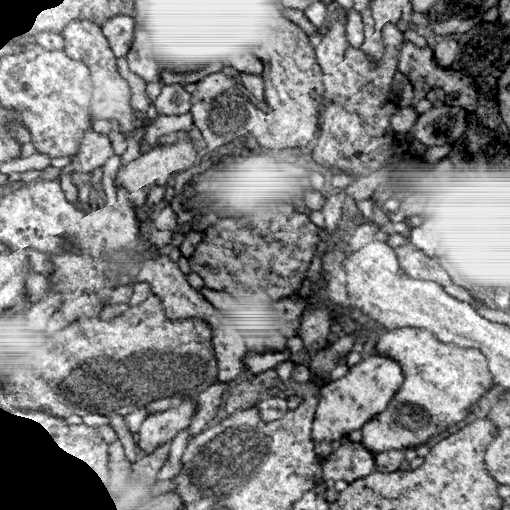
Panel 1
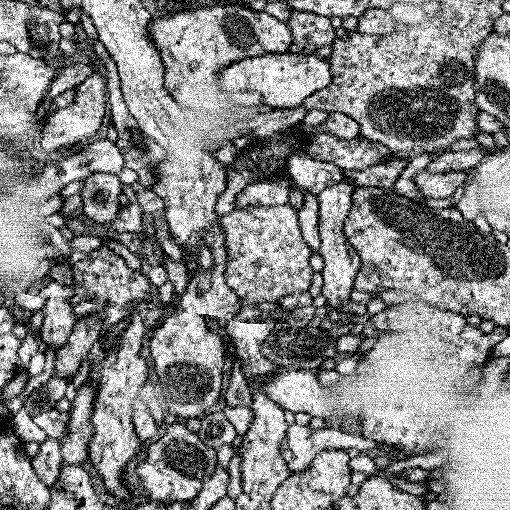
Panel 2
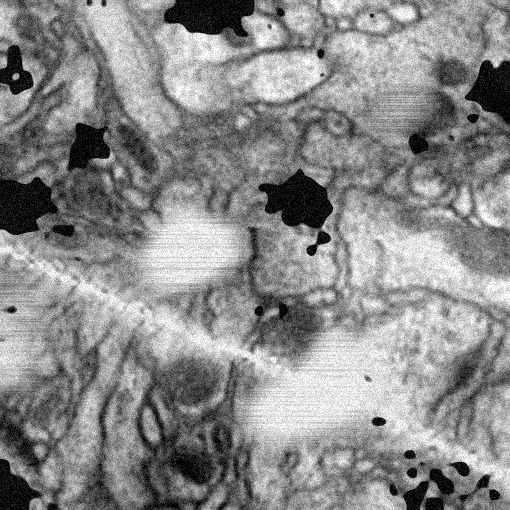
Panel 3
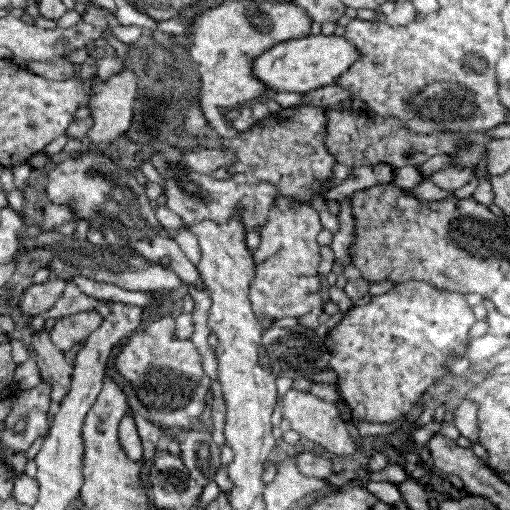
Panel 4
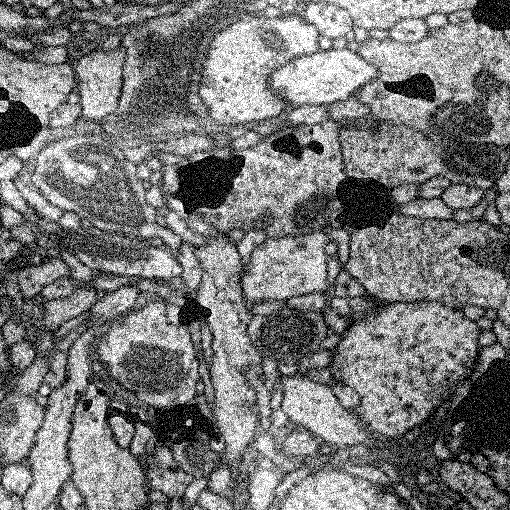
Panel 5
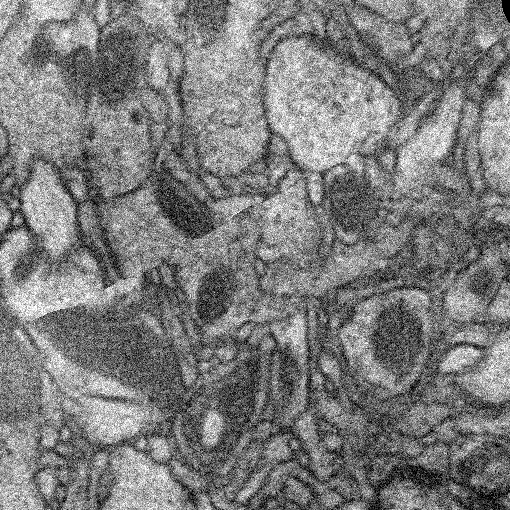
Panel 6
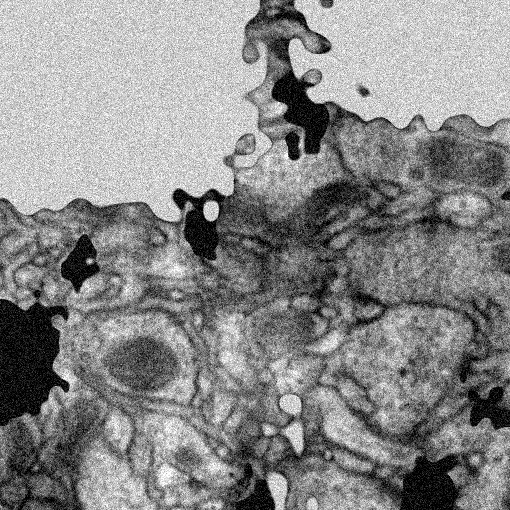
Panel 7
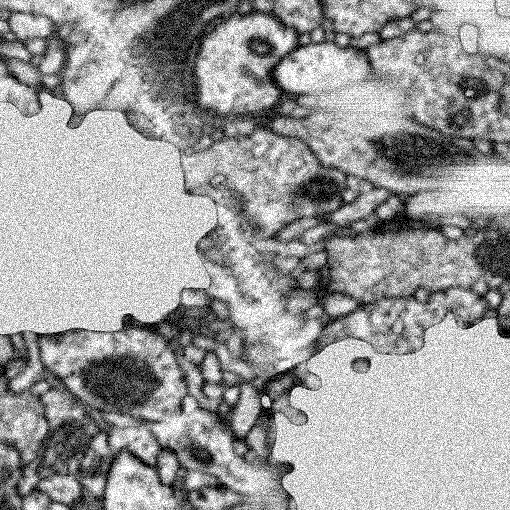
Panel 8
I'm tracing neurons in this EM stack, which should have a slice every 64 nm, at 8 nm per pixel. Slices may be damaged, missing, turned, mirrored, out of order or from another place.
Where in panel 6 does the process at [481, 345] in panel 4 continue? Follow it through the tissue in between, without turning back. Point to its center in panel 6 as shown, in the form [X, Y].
[304, 25]

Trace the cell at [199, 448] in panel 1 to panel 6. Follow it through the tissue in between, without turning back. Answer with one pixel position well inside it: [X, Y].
[38, 80]

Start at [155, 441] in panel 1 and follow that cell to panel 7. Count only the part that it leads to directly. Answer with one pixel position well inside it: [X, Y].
[471, 204]

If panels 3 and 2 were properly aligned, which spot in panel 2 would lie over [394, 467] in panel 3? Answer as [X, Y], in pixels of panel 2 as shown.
[386, 466]

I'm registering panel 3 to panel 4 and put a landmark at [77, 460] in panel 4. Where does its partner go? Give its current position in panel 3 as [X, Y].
[97, 450]

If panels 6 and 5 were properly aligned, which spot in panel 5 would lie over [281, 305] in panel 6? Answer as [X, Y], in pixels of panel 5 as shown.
[193, 255]

